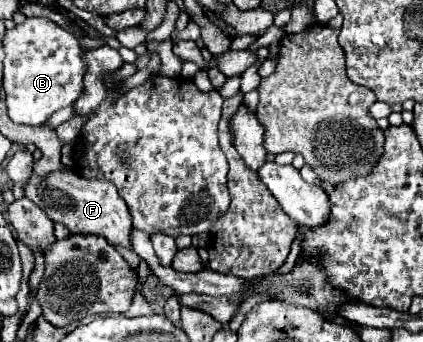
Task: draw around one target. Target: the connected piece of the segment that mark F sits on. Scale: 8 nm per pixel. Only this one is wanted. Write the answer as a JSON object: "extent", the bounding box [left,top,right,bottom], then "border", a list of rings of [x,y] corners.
{"extent":[25,166,131,248],"border":[[[61,166],[53,170],[53,174],[39,176],[31,172],[25,184],[25,196],[33,200],[53,222],[67,226],[73,234],[97,234],[107,238],[107,242],[113,246],[121,244],[131,248],[131,214],[125,206],[125,200],[119,198],[117,188],[107,180],[87,180],[77,174],[77,170]]]}

